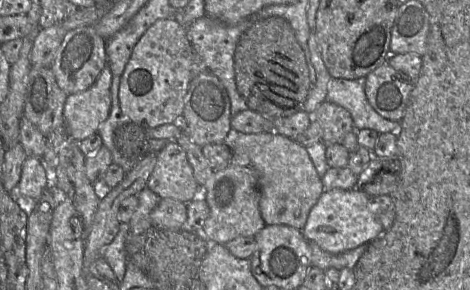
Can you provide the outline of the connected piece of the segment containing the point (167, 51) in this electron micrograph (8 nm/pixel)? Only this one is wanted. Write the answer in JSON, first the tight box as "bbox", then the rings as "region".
{"bbox":[118,17,193,128],"region":[[[174,17],[157,20],[135,45],[121,76],[118,91],[121,111],[131,121],[149,128],[178,124],[192,75],[193,48],[186,28]]]}

